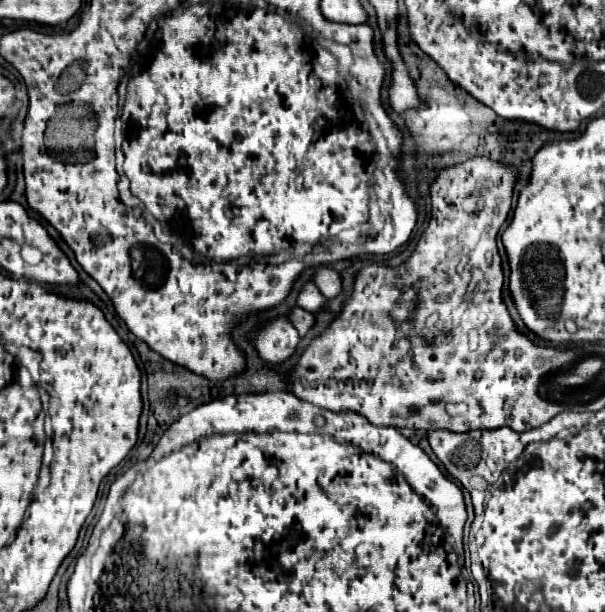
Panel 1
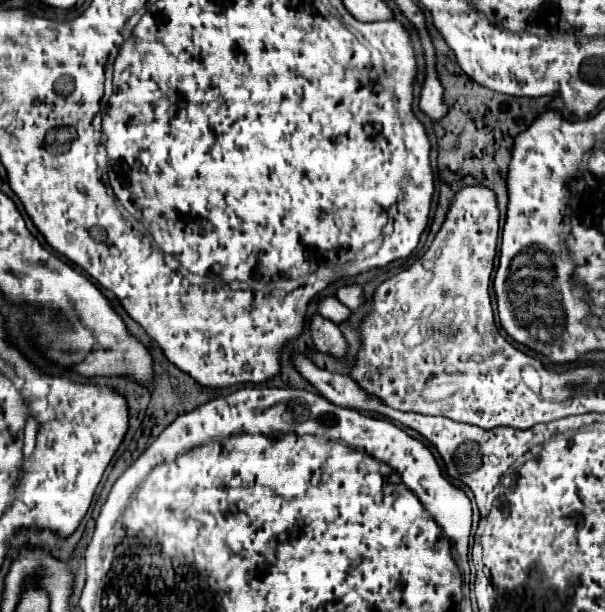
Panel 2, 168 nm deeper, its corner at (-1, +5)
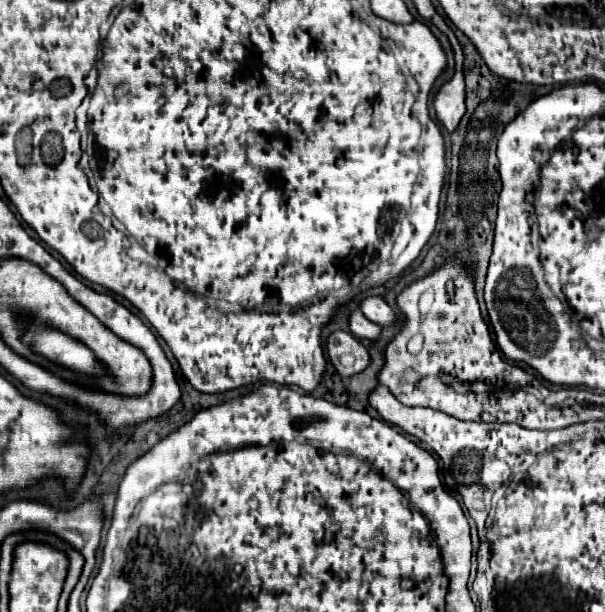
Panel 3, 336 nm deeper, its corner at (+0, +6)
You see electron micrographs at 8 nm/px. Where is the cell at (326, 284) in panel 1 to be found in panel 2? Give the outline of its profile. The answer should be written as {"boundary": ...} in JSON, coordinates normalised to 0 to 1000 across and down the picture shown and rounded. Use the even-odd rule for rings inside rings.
{"boundary":[[[567,467],[567,471],[560,471],[557,487],[580,507],[590,507],[593,500],[603,497],[603,484],[600,484],[600,474],[593,467]]]}

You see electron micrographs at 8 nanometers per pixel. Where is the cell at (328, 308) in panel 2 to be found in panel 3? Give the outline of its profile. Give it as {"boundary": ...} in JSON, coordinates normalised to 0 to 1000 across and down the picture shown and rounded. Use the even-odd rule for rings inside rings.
{"boundary":[[[592,505],[579,511],[575,531],[579,531],[579,541],[582,541],[588,551],[595,551],[595,554],[612,554],[612,557],[618,557],[618,554],[628,547],[628,541],[631,541],[621,528],[608,525]]]}

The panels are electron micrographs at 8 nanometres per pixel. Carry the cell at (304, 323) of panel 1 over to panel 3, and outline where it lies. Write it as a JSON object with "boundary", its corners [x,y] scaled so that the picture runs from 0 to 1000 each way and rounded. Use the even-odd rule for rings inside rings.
{"boundary":[[[552,541],[539,560],[542,587],[565,616],[579,616],[608,600],[608,570],[579,544]]]}

